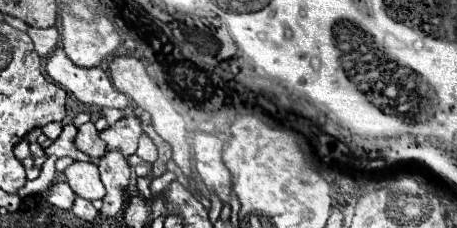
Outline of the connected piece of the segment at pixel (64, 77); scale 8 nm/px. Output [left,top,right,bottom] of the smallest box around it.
[45,47,129,111]

